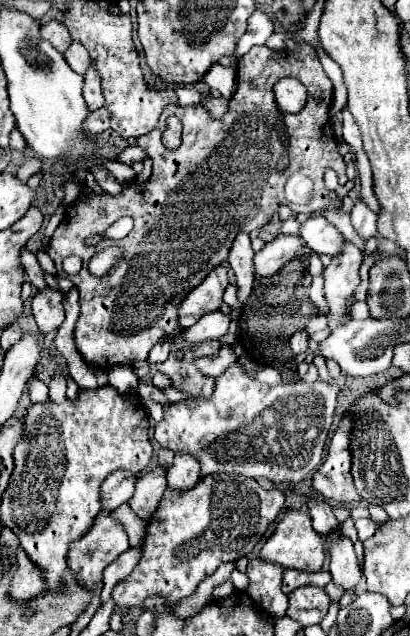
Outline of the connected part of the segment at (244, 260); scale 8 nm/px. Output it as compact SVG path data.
M240 232L234 240L234 244L230 248L230 256L228 256L228 264L234 270L238 296L242 304L236 313L243 310L254 287L254 260L252 258L254 258L254 252L250 248L250 238L248 238L248 234Z

